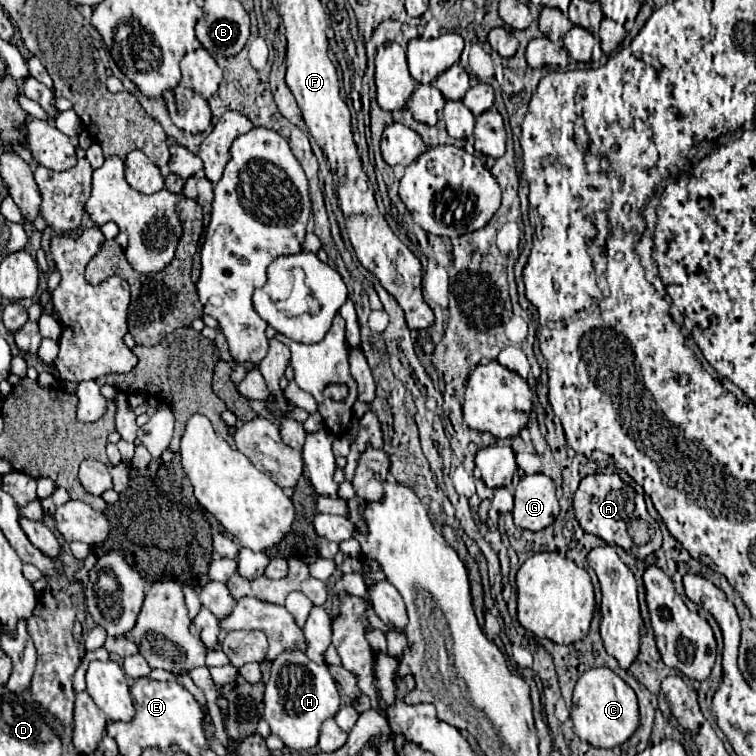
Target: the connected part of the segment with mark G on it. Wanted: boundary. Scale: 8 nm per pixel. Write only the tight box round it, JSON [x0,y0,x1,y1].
[514,474,560,530]

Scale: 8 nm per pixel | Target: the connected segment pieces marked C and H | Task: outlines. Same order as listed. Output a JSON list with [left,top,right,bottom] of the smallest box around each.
[[570,668,638,748],[264,648,340,750]]

